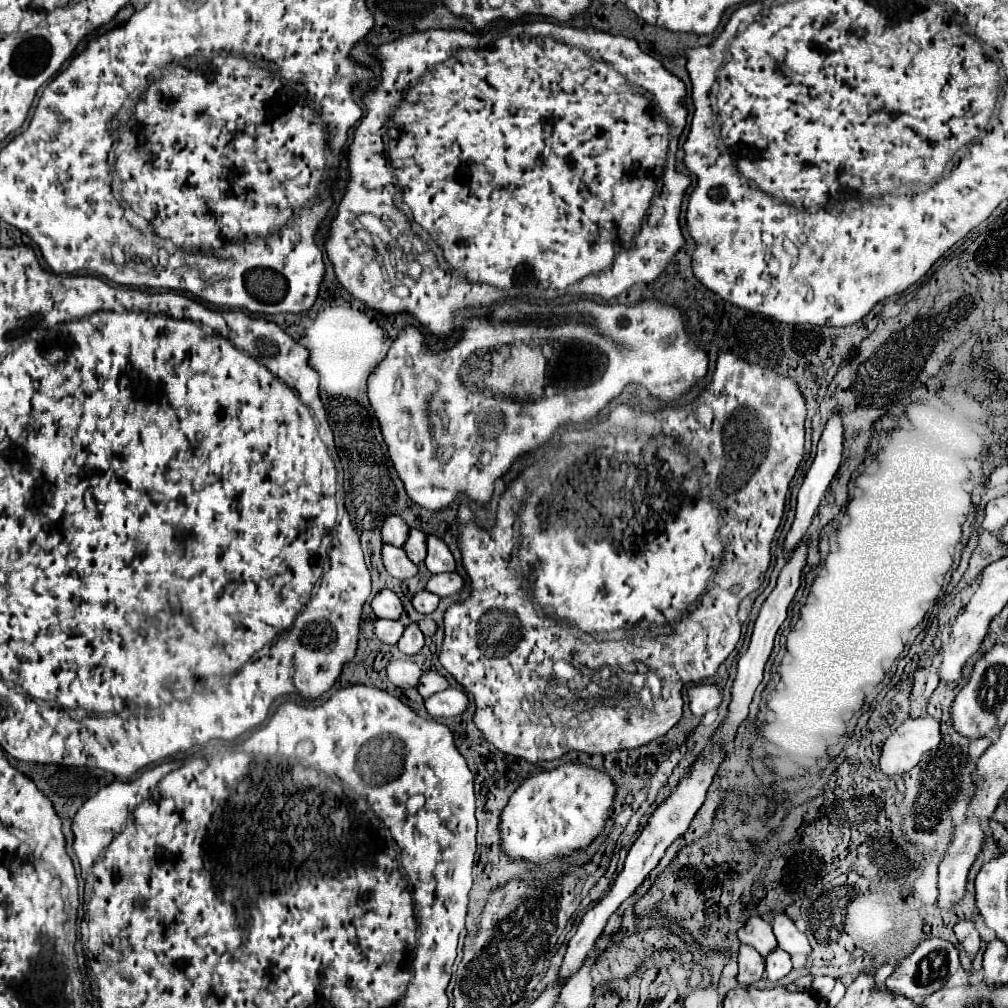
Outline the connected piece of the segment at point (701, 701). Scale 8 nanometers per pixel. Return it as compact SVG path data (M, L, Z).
M698 683L688 687L688 705L696 717L702 717L708 709L716 709L720 705L718 687L710 683Z

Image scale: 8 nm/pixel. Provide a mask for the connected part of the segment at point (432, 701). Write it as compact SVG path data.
M448 687L442 693L434 693L428 697L428 713L432 717L456 717L466 711L468 695L462 689Z

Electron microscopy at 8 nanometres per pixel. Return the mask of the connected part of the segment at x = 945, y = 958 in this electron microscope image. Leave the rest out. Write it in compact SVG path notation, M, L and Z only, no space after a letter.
M926 939L922 941L912 955L908 955L896 969L894 973L886 979L886 987L894 993L906 995L910 999L918 999L918 997L926 997L932 995L934 991L938 991L952 973L956 973L960 967L960 959L958 959L958 949L944 939Z

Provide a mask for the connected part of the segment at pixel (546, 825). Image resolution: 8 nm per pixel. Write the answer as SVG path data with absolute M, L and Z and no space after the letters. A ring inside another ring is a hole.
M566 763L554 771L532 775L514 791L502 811L502 847L512 859L526 859L536 865L572 855L602 833L612 799L612 779L588 765Z

